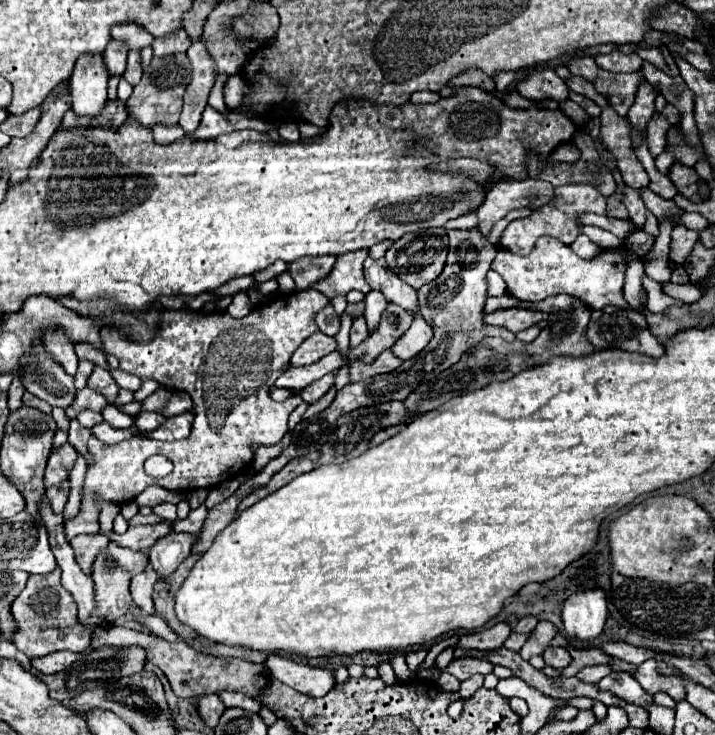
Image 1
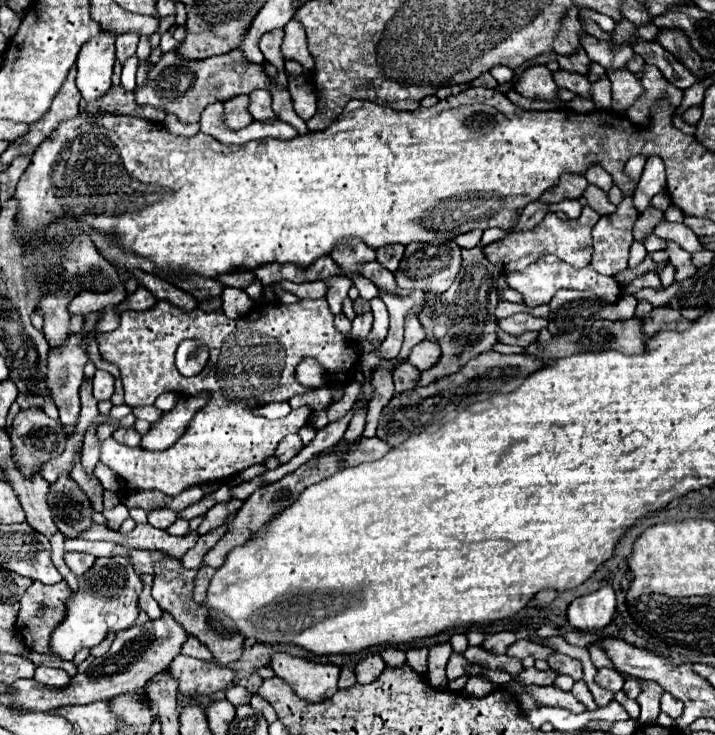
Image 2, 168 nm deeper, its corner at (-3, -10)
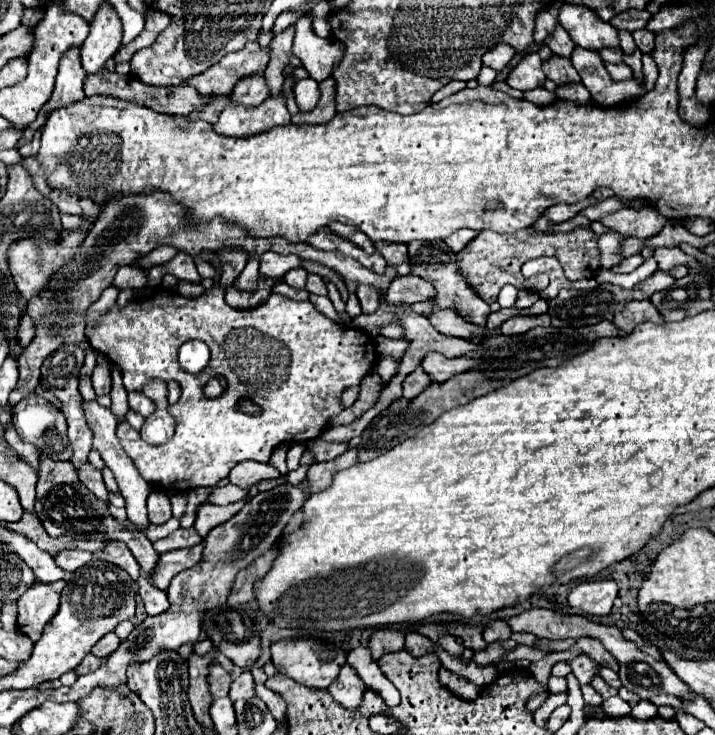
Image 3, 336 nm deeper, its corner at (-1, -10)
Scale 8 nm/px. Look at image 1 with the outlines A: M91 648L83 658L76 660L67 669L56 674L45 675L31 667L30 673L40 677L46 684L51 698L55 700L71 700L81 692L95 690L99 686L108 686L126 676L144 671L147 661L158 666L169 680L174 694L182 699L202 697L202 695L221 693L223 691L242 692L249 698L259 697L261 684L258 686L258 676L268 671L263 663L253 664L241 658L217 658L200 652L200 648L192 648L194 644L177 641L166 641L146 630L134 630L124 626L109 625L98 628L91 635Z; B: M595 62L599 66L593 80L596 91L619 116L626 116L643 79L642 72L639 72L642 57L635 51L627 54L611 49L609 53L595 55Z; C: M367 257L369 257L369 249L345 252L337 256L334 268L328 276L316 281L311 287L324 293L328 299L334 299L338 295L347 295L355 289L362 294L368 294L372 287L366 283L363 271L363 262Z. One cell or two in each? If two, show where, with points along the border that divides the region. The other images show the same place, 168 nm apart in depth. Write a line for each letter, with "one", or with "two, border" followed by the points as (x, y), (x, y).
A: two, border (91, 648), (99, 648), (106, 644), (119, 646), (140, 644), (145, 651), (147, 660)
B: two, border (599, 68), (614, 72), (638, 71)
C: one

